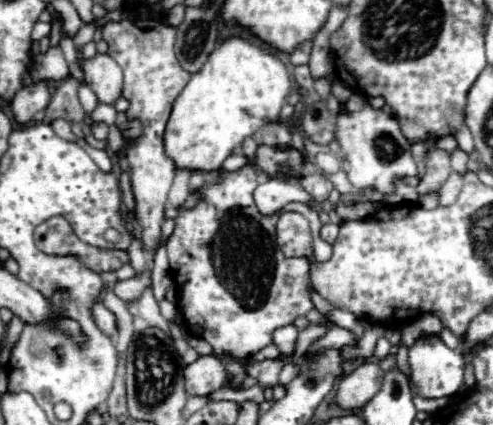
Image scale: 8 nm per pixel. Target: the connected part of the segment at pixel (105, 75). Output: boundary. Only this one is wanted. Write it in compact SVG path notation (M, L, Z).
M97 53L91 59L83 59L81 69L85 73L85 83L95 91L101 103L113 103L121 97L123 71L109 55Z

